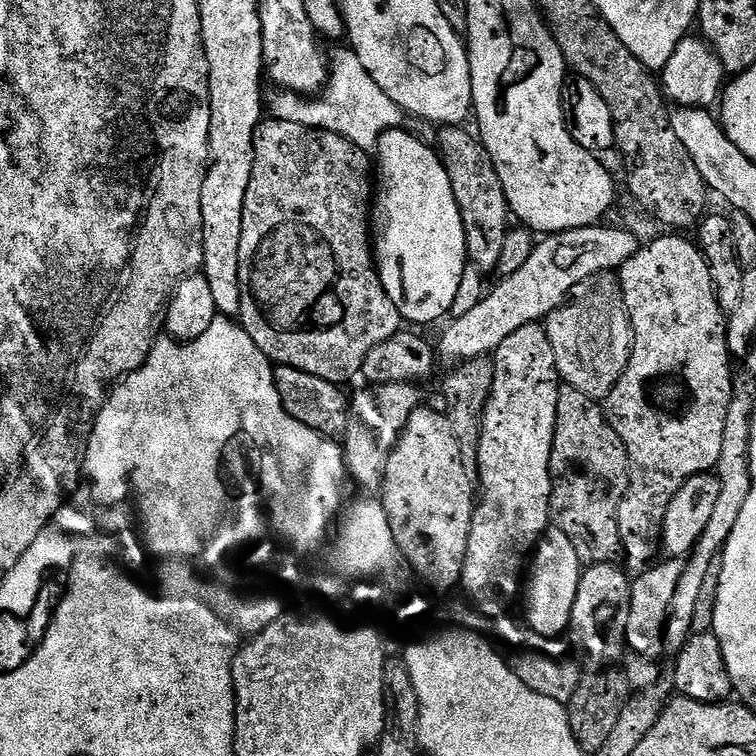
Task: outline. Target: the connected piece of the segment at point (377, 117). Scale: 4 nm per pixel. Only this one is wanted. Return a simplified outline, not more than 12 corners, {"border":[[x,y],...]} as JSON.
{"border":[[351,47],[332,52],[324,100],[277,91],[277,120],[371,153],[405,113]]}

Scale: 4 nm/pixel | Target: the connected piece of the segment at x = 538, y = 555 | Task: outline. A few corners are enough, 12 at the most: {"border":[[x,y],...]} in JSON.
{"border":[[549,527],[526,576],[527,627],[569,631],[578,550]]}

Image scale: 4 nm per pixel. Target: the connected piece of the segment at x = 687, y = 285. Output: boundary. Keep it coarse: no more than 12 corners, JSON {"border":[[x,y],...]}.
{"border":[[661,234],[618,269],[632,323],[602,407],[628,455],[622,552],[712,472],[734,358],[710,266]]}

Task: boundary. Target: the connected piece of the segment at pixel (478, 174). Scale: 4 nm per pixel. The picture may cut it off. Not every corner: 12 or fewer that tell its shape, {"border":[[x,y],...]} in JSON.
{"border":[[441,127],[438,151],[469,261],[492,274],[510,213],[475,131]]}

